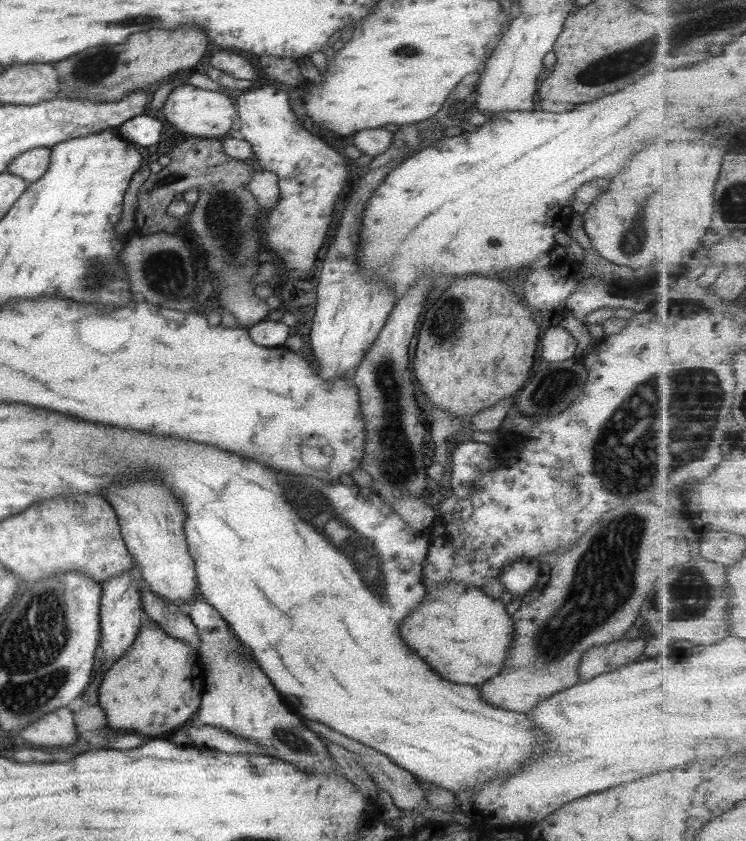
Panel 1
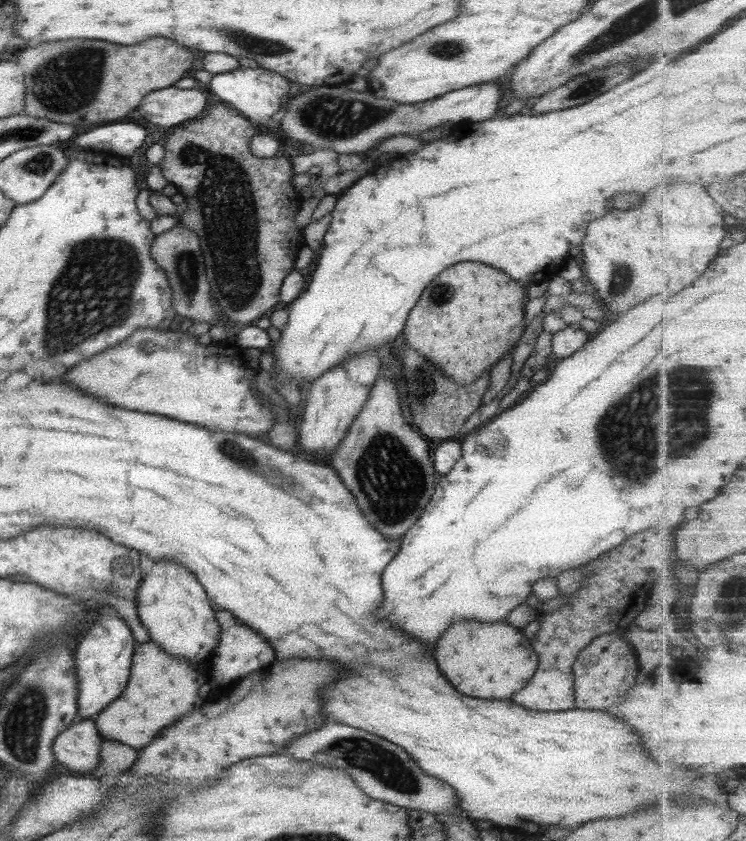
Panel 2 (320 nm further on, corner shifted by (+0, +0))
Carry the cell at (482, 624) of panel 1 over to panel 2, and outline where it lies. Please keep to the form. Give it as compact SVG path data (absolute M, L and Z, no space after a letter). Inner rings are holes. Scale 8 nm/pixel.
M461 620L449 626L437 640L435 662L457 692L475 699L510 700L511 695L525 687L536 672L538 656L529 645L519 629L509 624Z

